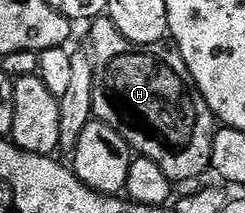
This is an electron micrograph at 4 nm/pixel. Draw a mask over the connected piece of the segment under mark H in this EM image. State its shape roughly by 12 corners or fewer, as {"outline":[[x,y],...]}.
{"outline":[[90,23],[94,117],[172,183],[211,170],[217,119],[166,41]]}

